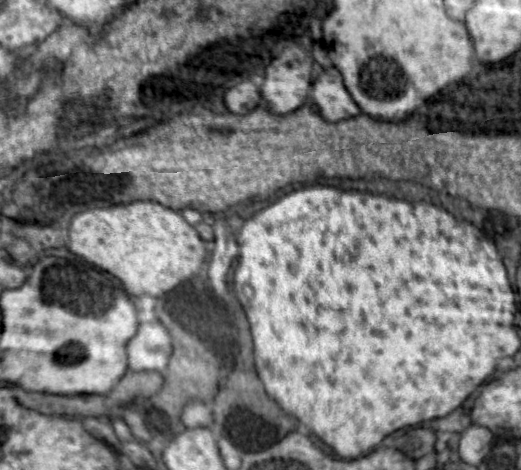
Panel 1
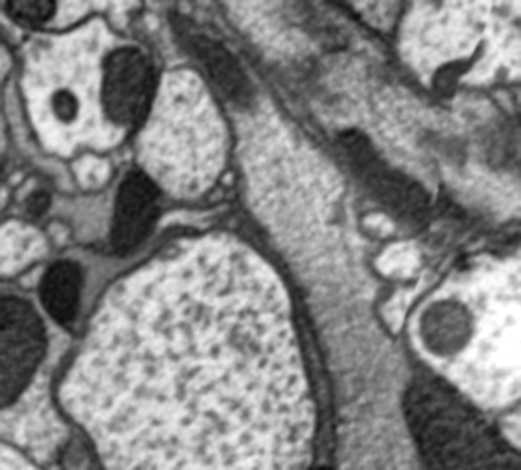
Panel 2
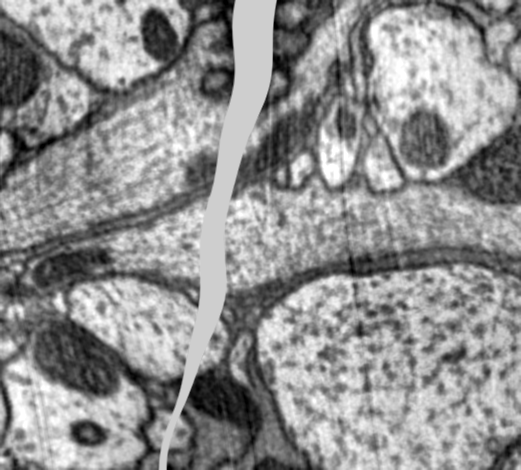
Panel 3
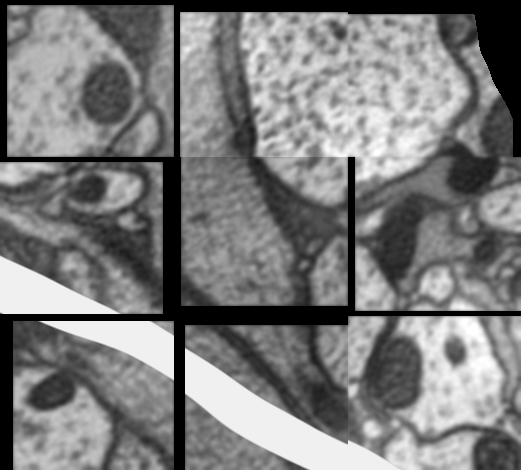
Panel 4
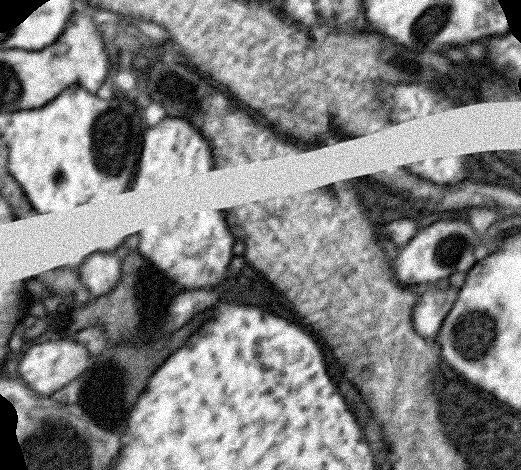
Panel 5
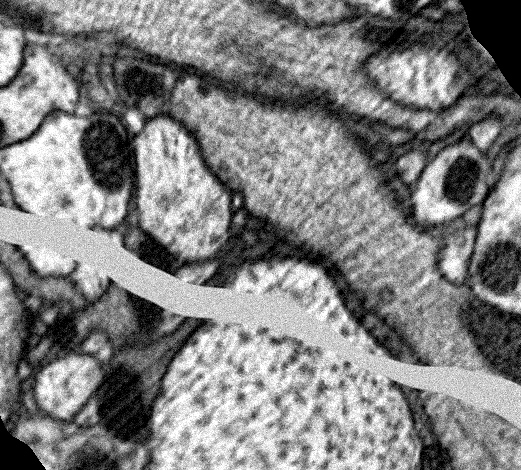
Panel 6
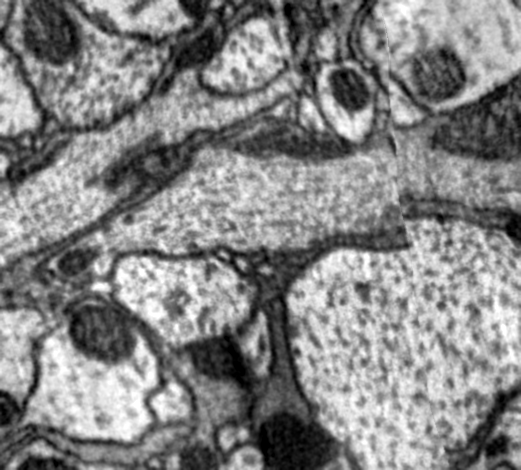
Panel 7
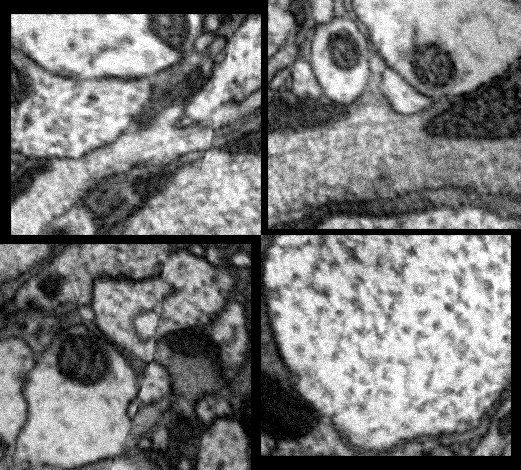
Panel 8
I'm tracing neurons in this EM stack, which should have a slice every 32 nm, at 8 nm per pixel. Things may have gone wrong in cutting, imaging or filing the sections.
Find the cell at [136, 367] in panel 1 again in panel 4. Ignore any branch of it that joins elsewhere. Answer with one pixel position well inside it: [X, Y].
[437, 281]

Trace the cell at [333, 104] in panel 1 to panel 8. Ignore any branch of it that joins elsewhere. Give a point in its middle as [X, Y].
[405, 100]

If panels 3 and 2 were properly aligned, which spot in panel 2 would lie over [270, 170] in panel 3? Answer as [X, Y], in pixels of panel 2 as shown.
[372, 192]

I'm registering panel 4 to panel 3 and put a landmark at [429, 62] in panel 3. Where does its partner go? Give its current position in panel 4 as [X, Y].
[43, 103]

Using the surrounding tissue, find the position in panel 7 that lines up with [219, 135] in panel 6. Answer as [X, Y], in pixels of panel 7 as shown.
[166, 232]

